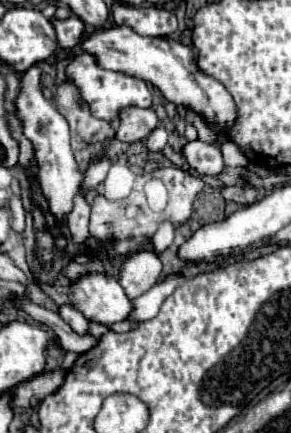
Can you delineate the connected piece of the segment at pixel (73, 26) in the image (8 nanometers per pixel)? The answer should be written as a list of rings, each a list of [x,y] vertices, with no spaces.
[[[70,16],[66,20],[58,20],[58,18],[50,18],[54,30],[56,30],[56,38],[58,38],[58,44],[62,48],[72,48],[76,44],[80,44],[82,36],[84,36],[84,24],[80,18],[76,16]]]

